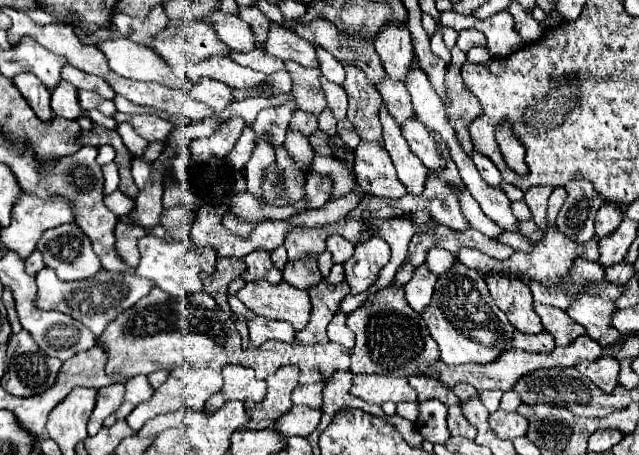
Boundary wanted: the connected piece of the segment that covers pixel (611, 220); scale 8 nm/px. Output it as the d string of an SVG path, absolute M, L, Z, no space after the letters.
M602 205L596 213L596 221L594 221L594 229L596 229L596 237L606 237L610 233L616 231L616 227L622 221L622 211L618 211L618 207L612 205Z

